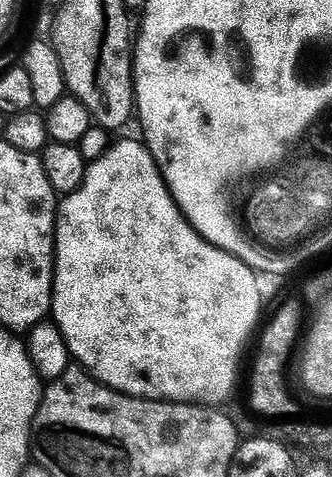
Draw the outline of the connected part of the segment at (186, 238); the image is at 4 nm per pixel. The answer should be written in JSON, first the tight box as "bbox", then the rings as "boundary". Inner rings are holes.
{"bbox":[52,139,262,406],"boundary":[[[141,139],[122,140],[109,148],[98,160],[93,161],[87,167],[86,177],[82,185],[70,196],[61,197],[56,208],[56,219],[54,221],[54,306],[52,309],[52,319],[58,325],[58,329],[64,334],[64,338],[70,347],[71,357],[81,367],[85,368],[95,380],[101,384],[107,384],[113,392],[122,392],[125,396],[139,396],[142,400],[165,400],[172,404],[201,404],[203,406],[222,406],[222,403],[234,392],[234,387],[238,384],[238,367],[242,364],[242,351],[246,348],[246,343],[250,340],[250,335],[254,332],[254,327],[258,324],[258,315],[262,312],[262,292],[258,289],[259,277],[253,268],[247,266],[242,260],[237,260],[232,254],[228,254],[223,248],[218,248],[214,244],[206,241],[199,232],[194,230],[190,221],[182,215],[181,208],[174,200],[174,195],[170,193],[170,187],[166,185],[166,179],[162,177],[162,171],[158,169],[158,163],[154,161],[154,156],[150,149],[146,147]]]}

